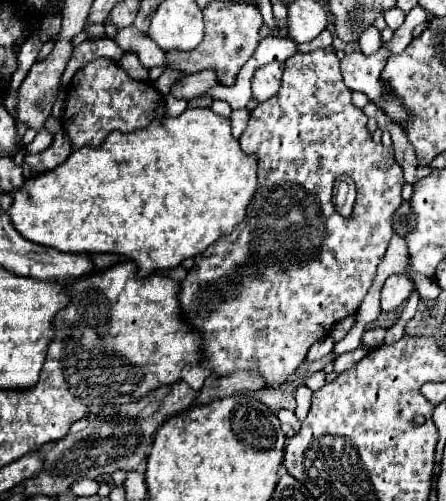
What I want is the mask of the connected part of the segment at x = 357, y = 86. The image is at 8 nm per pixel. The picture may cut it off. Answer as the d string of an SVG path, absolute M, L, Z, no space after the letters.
M384 47L372 57L366 57L362 53L348 53L340 63L342 77L348 89L366 93L368 99L376 103L394 123L402 123L408 117L404 115L406 109L398 103L396 97L388 93L388 87L384 87L384 83L380 81L380 69L384 69L388 57L390 51Z

